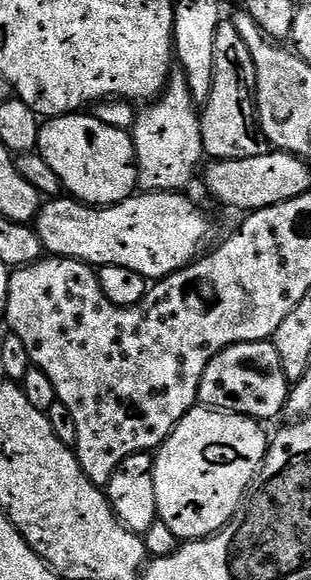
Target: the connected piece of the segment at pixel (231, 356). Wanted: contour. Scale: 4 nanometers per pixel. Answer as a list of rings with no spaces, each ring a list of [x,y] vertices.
[[[273,341],[241,342],[221,350],[208,368],[204,368],[198,402],[211,410],[225,410],[228,414],[242,414],[255,420],[277,419],[290,394],[291,385],[284,376],[280,352],[276,352]]]

